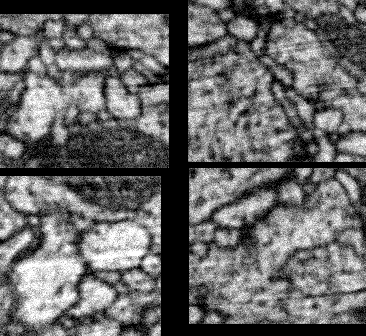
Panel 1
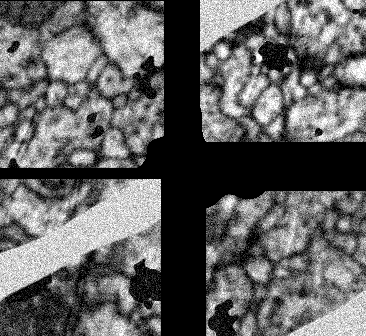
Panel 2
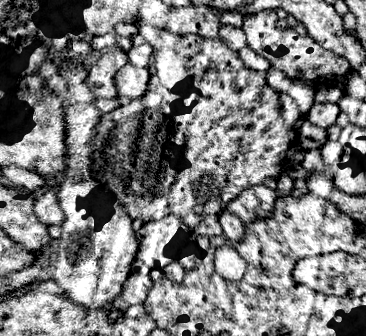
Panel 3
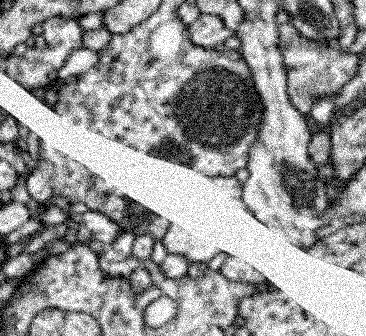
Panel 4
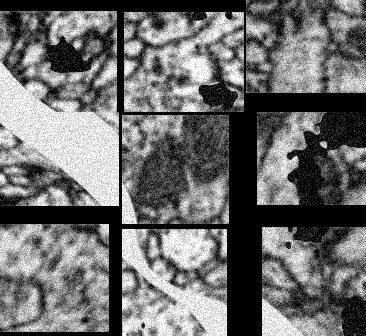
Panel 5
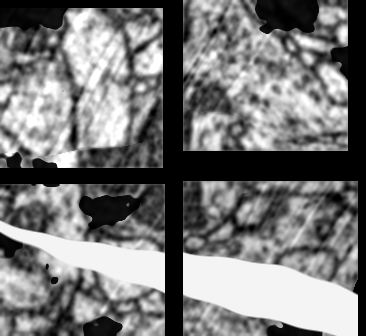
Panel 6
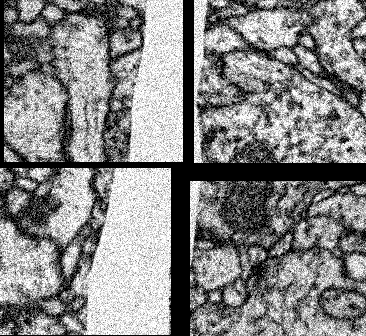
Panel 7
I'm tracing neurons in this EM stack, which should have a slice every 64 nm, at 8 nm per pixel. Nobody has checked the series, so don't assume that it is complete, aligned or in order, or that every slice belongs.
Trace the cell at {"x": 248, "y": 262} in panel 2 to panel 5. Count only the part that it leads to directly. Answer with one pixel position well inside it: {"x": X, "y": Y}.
{"x": 131, "y": 49}

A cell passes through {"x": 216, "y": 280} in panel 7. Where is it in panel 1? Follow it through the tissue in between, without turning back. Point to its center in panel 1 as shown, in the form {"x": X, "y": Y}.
{"x": 116, "y": 247}

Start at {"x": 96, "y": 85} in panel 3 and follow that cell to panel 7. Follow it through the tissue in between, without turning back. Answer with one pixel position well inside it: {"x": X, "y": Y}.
{"x": 124, "y": 41}

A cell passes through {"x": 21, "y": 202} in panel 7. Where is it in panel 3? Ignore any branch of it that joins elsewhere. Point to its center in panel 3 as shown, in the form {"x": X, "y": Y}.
{"x": 47, "y": 211}

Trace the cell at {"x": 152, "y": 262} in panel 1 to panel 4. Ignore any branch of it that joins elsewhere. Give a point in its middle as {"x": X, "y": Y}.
{"x": 176, "y": 266}

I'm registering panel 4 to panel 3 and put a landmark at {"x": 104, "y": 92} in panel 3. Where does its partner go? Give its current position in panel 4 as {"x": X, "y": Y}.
{"x": 235, "y": 28}

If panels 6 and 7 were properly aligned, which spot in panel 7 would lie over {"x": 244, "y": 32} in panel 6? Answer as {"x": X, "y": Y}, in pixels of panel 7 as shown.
{"x": 285, "y": 84}

